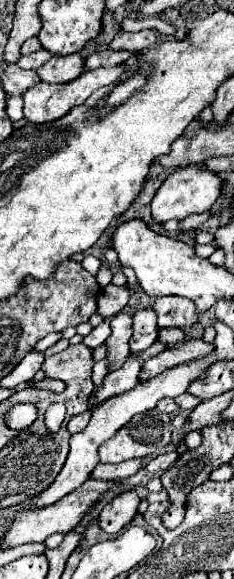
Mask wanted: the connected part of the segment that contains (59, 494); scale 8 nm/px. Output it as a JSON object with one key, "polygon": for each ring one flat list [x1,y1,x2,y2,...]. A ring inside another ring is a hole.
{"polygon":[[192,360,192,362,186,362,186,364,178,364,176,368,168,368,166,372,162,372,160,376,156,376,154,380,148,380,148,382,140,382,136,384,134,390,130,392,124,392,120,396,114,396,112,400,106,400,104,404,100,404,94,412,92,412,92,418,90,418,90,424,74,434,70,438,70,454,66,458,66,464,62,468,62,472,56,476,56,480,44,490,40,492,40,496,34,496,30,500,30,504,24,504,22,510,26,512,32,512,36,508,44,508,44,506,50,506,54,502,58,502,60,498,64,498,66,494,70,494,72,490,80,488,92,474,92,470,96,468,96,464,100,462,98,460,98,448,102,442,106,442,110,436,114,436,118,432,118,428,122,428,134,414,140,414,140,412,146,412,146,410,152,410,156,408,156,404,162,400,162,398,178,398,180,394,184,394,188,390,188,384,192,384,192,380,198,380,204,370,214,364,216,360]]}

